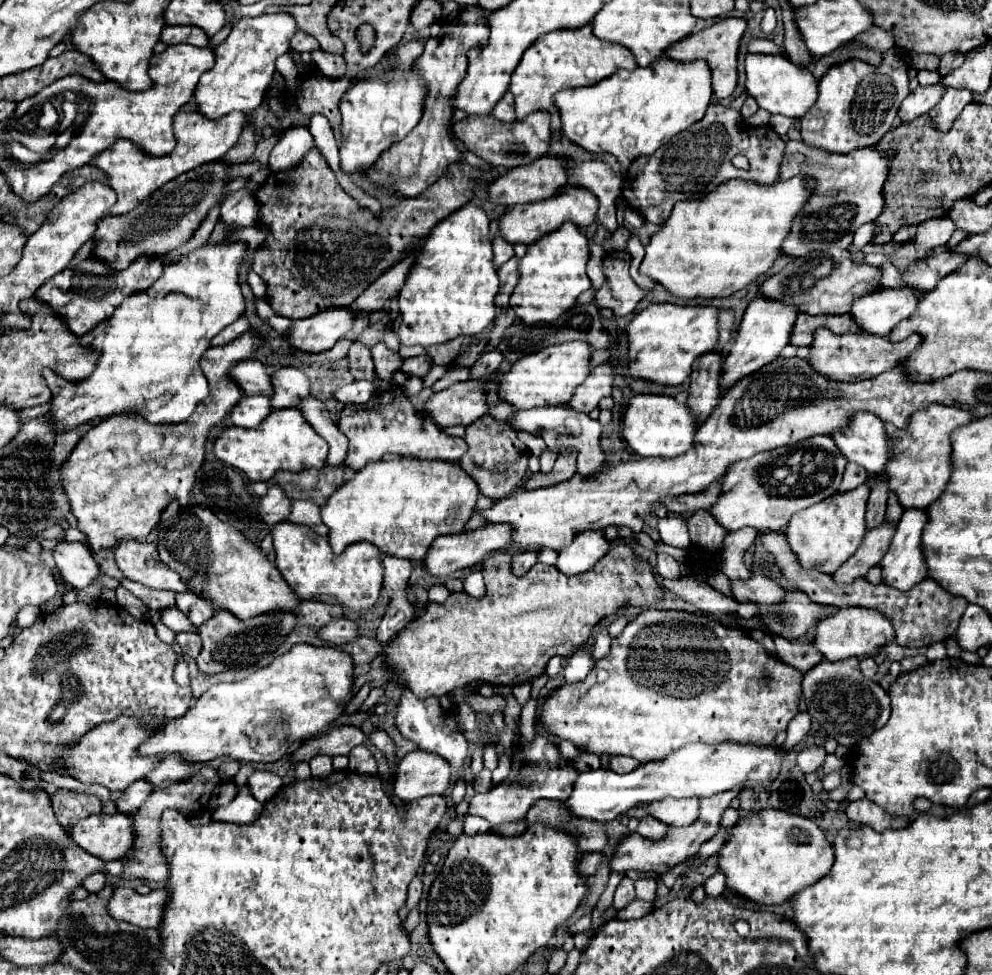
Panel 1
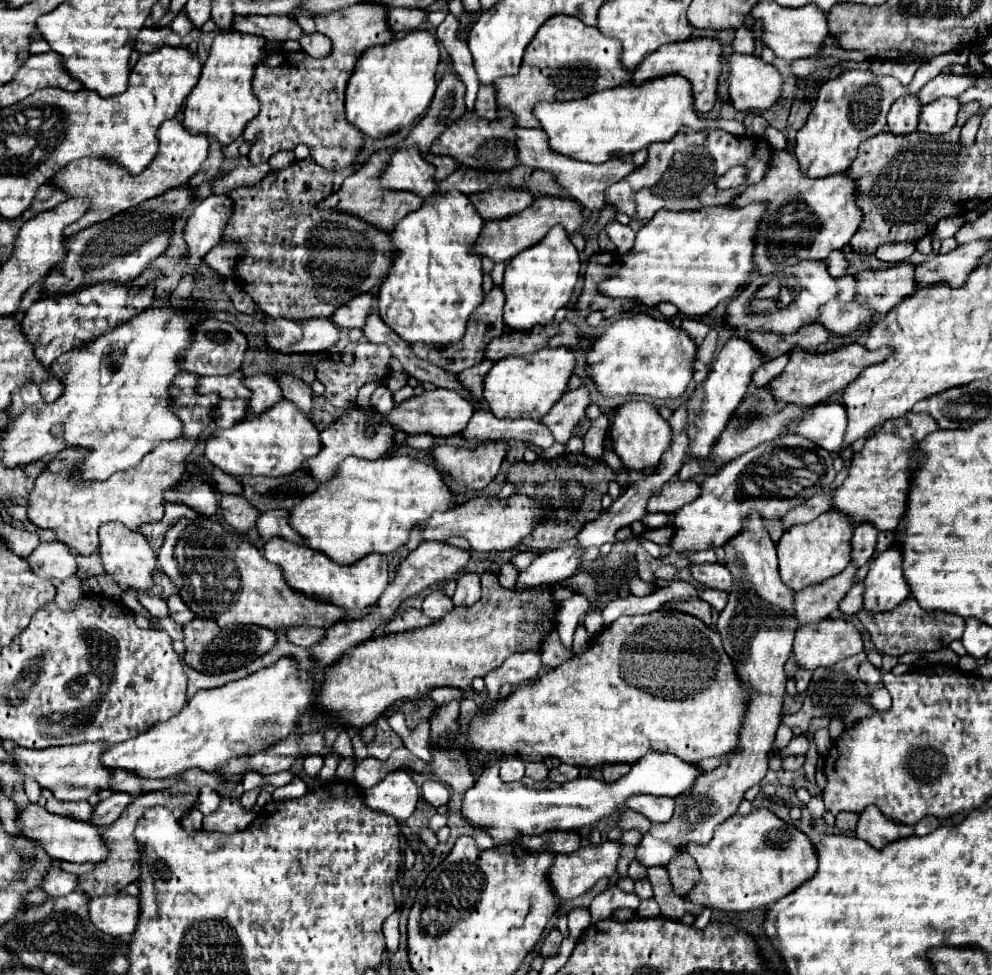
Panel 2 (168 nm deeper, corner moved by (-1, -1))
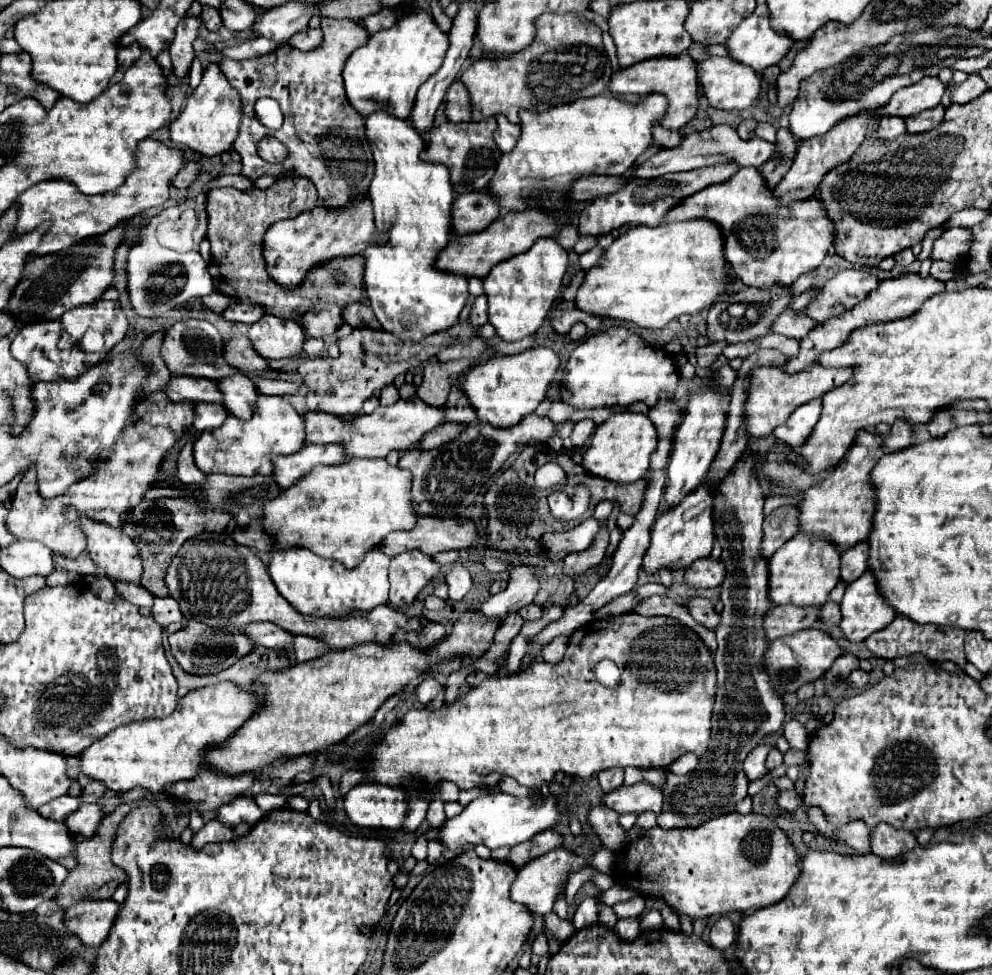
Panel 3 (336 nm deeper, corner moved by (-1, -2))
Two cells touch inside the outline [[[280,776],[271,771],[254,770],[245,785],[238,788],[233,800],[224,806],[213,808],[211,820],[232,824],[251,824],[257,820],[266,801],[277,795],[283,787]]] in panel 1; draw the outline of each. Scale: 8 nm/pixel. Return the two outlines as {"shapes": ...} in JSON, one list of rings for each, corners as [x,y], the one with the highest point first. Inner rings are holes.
{"shapes":[[[[254,770],[253,774],[247,778],[245,787],[252,792],[253,798],[265,804],[277,795],[277,791],[283,787],[280,776],[271,771]]],[[[243,785],[238,788],[236,796],[229,804],[211,810],[211,820],[232,824],[251,824],[261,816],[263,809],[264,804],[253,798],[252,792]]]]}

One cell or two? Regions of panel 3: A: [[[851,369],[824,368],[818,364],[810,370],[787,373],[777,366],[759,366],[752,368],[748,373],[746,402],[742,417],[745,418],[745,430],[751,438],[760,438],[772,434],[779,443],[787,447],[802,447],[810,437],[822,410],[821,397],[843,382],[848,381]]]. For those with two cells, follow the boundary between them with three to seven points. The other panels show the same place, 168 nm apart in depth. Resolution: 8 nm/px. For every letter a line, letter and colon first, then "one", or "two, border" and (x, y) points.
A: two, border (820, 398), (815, 397), (799, 405), (773, 432)

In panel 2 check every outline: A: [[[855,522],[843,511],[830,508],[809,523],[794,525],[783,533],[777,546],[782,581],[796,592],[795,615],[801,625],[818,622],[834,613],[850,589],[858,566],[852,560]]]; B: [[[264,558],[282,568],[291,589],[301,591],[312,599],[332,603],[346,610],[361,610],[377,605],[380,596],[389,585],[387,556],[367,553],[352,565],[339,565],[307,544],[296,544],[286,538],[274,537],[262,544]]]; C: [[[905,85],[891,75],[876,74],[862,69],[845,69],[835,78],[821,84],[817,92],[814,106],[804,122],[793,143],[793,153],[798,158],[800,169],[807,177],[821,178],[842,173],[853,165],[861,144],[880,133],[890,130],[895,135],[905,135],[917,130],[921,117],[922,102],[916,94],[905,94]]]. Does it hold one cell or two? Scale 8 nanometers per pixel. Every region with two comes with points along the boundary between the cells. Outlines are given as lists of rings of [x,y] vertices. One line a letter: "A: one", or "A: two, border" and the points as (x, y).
A: two, border (850, 561), (838, 574), (816, 581), (796, 592)
B: one
C: two, border (905, 94), (889, 108), (886, 116), (888, 128)

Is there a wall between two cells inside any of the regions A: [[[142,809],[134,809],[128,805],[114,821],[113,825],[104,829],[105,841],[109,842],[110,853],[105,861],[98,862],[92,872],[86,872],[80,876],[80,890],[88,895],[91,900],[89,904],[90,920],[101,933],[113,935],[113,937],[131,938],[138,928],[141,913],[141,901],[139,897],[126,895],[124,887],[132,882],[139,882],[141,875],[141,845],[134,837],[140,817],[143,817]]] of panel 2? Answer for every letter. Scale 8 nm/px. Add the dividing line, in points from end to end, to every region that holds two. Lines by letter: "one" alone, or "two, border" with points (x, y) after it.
A: two, border (122, 892), (103, 894), (91, 898)

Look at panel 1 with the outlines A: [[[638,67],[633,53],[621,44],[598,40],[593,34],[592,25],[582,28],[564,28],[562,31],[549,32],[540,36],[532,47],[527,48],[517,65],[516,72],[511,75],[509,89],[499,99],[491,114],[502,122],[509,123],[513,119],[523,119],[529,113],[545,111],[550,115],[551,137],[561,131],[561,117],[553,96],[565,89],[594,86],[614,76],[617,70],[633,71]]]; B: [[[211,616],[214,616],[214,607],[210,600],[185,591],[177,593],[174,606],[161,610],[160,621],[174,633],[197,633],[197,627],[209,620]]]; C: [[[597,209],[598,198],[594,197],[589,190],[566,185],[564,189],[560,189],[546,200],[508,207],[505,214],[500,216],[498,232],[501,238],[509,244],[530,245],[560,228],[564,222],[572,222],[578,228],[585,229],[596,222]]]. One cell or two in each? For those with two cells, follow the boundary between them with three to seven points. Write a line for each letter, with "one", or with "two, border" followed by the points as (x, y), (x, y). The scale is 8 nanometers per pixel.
A: two, border (508, 91), (512, 95), (516, 118)
B: two, border (174, 606), (186, 617), (196, 628)
C: one

